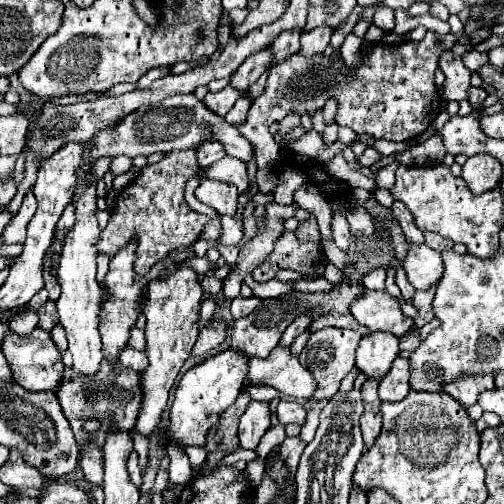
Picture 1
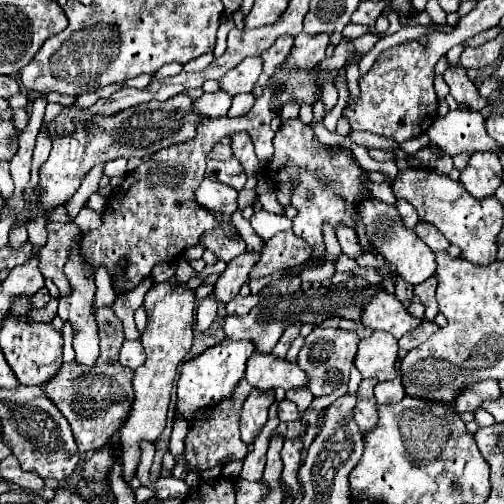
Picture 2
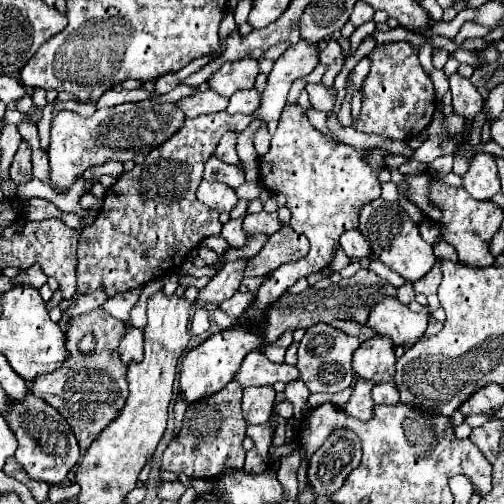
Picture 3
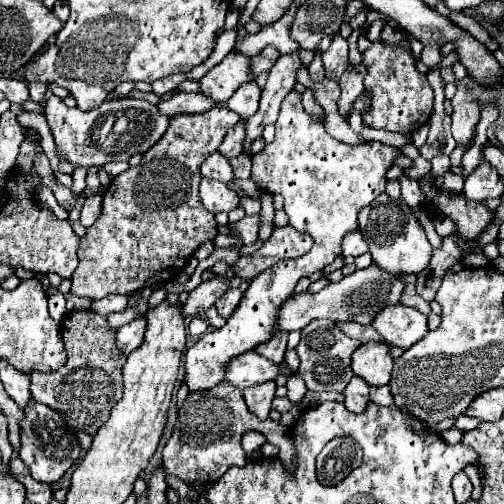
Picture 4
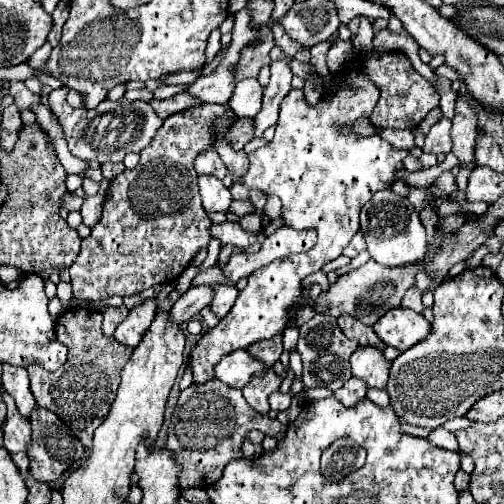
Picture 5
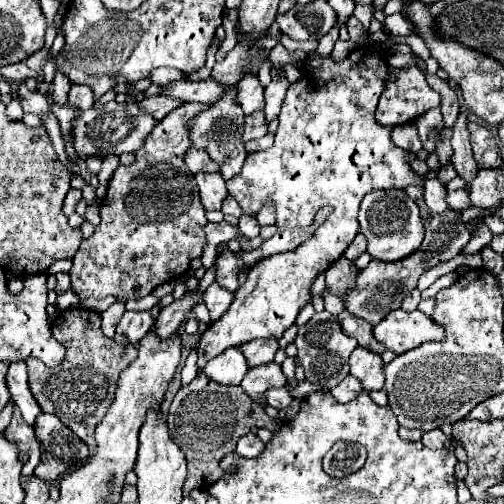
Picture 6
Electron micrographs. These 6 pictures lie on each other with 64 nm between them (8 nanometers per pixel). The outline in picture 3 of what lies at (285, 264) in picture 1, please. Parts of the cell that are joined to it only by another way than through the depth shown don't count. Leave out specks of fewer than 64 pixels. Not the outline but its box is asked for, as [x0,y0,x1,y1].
[244,226,310,276]

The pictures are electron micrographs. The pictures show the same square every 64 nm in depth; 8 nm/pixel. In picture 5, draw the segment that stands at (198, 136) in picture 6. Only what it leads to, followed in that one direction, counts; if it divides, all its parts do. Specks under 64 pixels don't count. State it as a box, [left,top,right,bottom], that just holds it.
[214,130,248,188]

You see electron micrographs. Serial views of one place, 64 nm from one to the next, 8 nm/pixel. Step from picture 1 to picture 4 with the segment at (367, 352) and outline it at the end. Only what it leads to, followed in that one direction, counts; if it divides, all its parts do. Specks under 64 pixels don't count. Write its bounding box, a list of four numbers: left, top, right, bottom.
[352,342,394,386]

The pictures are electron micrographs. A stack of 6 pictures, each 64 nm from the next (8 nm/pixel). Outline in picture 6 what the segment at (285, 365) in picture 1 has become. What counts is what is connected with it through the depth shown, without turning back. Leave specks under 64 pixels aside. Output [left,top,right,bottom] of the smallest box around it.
[204,348,250,386]

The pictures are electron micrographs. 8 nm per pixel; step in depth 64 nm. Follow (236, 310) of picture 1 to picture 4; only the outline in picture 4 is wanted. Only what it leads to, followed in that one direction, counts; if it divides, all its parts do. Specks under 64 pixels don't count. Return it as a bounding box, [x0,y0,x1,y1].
[214,288,242,318]

